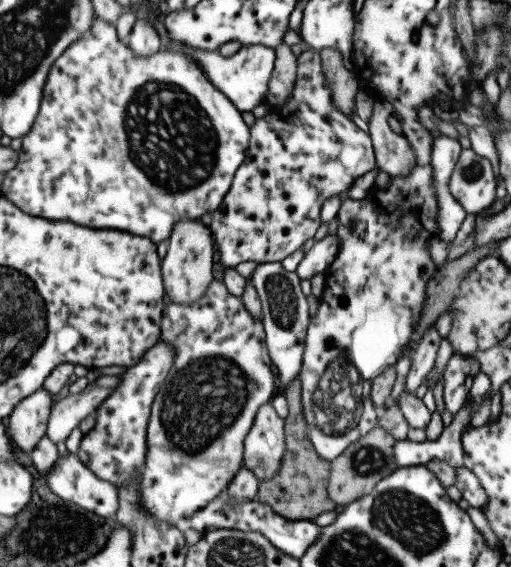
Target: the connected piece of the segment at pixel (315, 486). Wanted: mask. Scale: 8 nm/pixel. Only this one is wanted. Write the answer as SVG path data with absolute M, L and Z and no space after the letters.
M296 377L285 390L289 404L285 419L286 452L274 478L260 483L256 499L267 503L272 510L289 521L310 521L319 514L335 509L338 505L328 496L331 461L324 460L314 448L308 436L308 427L301 403L301 380Z

